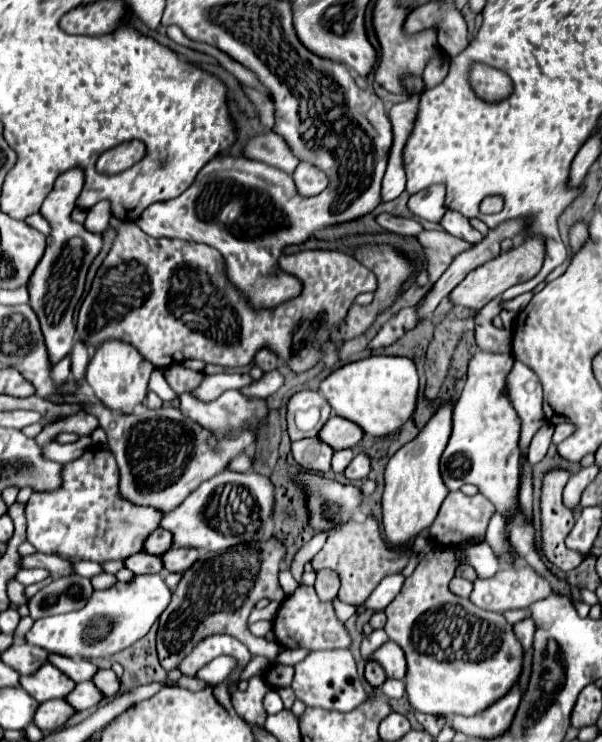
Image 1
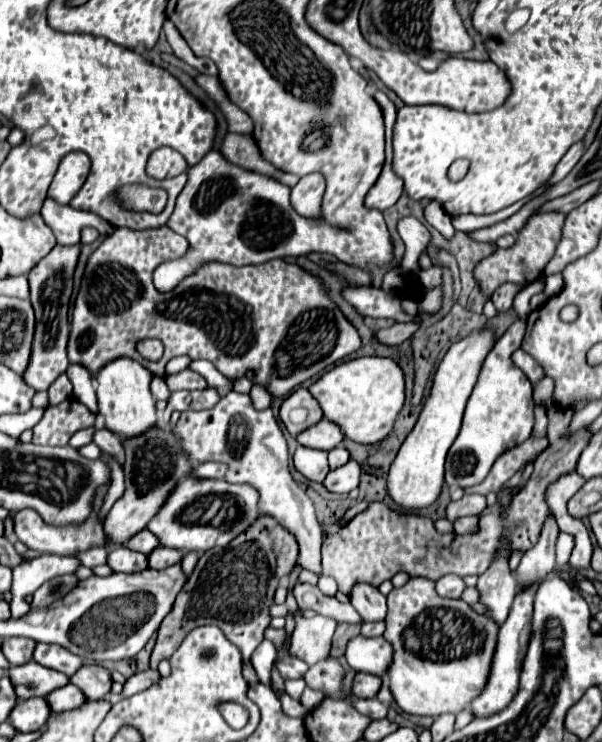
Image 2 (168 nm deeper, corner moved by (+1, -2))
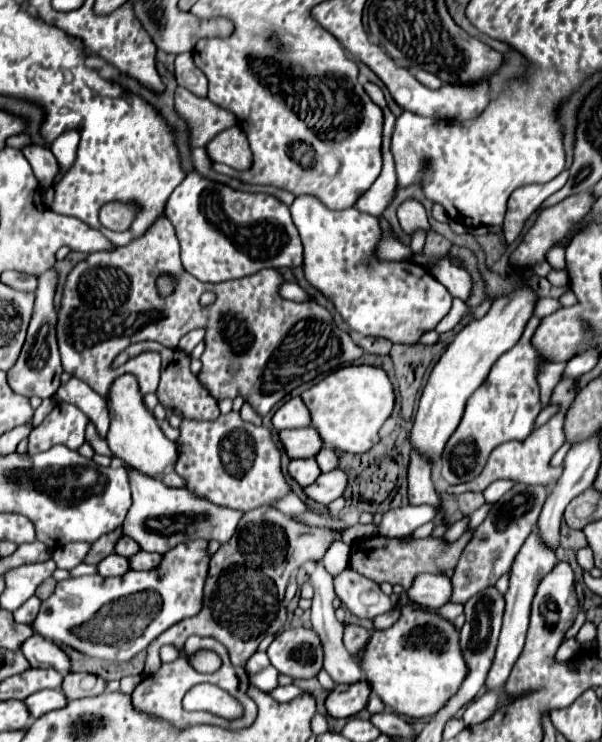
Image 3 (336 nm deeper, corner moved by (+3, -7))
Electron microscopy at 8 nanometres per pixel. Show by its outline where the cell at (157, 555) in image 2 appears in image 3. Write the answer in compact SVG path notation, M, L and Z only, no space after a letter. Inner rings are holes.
M139 551L137 555L133 555L131 559L129 559L129 565L131 565L131 569L135 569L135 571L149 571L149 569L155 569L159 563L161 563L161 555L157 555L157 553L145 553L145 551Z

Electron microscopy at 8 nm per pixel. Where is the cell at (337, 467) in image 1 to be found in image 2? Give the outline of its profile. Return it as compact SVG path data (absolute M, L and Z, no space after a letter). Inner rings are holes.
M337 446L337 448L329 450L329 466L331 468L339 468L347 462L349 462L349 452L343 446Z

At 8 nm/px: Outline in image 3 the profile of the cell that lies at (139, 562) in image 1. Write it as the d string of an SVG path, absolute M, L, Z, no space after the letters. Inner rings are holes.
M113 553L113 555L105 557L97 565L97 569L99 569L99 575L103 575L103 577L119 577L119 575L125 575L129 571L129 559Z

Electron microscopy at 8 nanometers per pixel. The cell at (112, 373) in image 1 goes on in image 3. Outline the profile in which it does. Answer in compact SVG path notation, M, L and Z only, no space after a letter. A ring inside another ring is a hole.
M125 373L125 375L117 377L111 383L105 401L107 401L107 409L109 409L109 417L111 417L107 443L109 443L109 447L117 459L121 459L123 463L129 463L131 467L139 469L145 475L161 473L167 465L175 463L175 459L177 459L175 443L163 435L161 427L157 425L157 419L145 407L135 375Z

